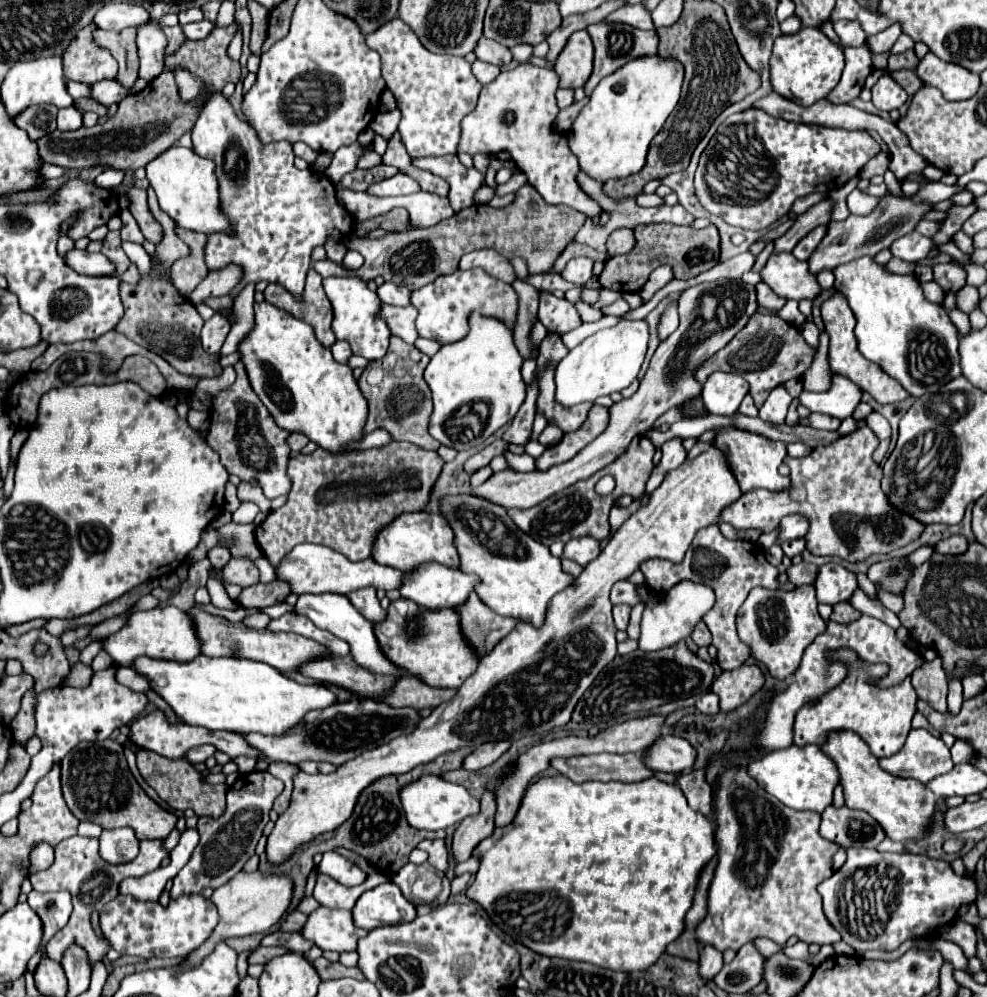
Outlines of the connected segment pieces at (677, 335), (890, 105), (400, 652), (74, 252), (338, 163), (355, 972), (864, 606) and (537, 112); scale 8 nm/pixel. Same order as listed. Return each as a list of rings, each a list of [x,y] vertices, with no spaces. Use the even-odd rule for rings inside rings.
[[[719,279],[713,283],[701,283],[685,289],[679,297],[677,331],[669,335],[665,341],[661,341],[661,345],[657,347],[649,363],[649,369],[639,383],[637,393],[609,407],[609,425],[605,433],[601,433],[595,441],[591,441],[585,449],[581,449],[577,457],[573,457],[567,463],[549,467],[547,471],[531,471],[531,473],[517,473],[511,469],[503,469],[499,473],[493,473],[483,485],[473,487],[471,495],[501,505],[505,509],[513,509],[513,507],[529,509],[539,505],[547,497],[563,491],[565,487],[589,479],[597,471],[605,469],[627,451],[633,437],[647,433],[665,411],[673,407],[681,407],[701,395],[701,383],[695,379],[695,371],[719,349],[723,349],[737,331],[745,327],[753,311],[757,311],[755,287],[745,285],[743,281]],[[707,321],[715,321],[717,325],[705,325]]]
[[[883,75],[871,89],[873,93],[873,105],[881,111],[899,109],[907,101],[907,93],[899,83],[891,79],[891,75]]]
[[[401,597],[391,601],[387,621],[375,625],[375,633],[381,641],[381,649],[385,649],[385,655],[395,665],[419,675],[431,687],[459,689],[463,681],[475,673],[479,661],[483,659],[483,653],[465,639],[457,609],[429,609]]]
[[[69,249],[63,257],[65,265],[71,267],[77,273],[83,275],[111,275],[115,267],[107,261],[103,253],[89,253],[89,251],[79,251],[79,249]]]
[[[349,145],[349,147],[337,149],[335,155],[333,155],[331,165],[329,165],[327,171],[325,171],[325,175],[327,175],[333,183],[337,183],[345,173],[351,173],[351,171],[357,167],[357,161],[359,161],[361,155],[363,155],[361,145]]]
[[[319,957],[317,961],[313,961],[313,967],[317,969],[317,973],[319,973],[319,977],[323,981],[327,981],[327,979],[341,979],[341,977],[365,979],[363,973],[361,973],[361,969],[357,969],[357,967],[345,967],[339,961],[337,963],[331,963],[325,957]]]
[[[855,589],[855,593],[851,595],[849,603],[851,603],[857,611],[861,611],[863,615],[877,617],[877,619],[881,619],[883,623],[887,623],[887,625],[893,627],[893,629],[897,629],[897,627],[901,625],[899,619],[897,619],[897,615],[895,615],[893,611],[889,611],[879,599],[869,597],[869,595],[867,595],[865,591],[861,591],[861,589]]]
[[[523,43],[513,47],[513,59],[517,61],[517,67],[501,71],[497,79],[483,85],[477,107],[461,121],[461,139],[457,145],[457,153],[509,153],[519,171],[527,175],[527,181],[547,203],[561,203],[585,213],[587,217],[595,217],[601,207],[577,183],[577,173],[581,171],[579,161],[569,149],[567,135],[553,125],[559,113],[555,99],[559,77],[551,69],[533,65],[531,57],[531,45]]]

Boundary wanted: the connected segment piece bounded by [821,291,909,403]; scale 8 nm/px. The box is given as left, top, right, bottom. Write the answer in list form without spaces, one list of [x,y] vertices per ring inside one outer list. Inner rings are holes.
[[[835,291],[827,301],[823,301],[821,305],[821,317],[825,323],[825,331],[829,333],[829,367],[839,373],[845,375],[847,379],[855,381],[863,391],[867,391],[869,395],[873,395],[879,403],[899,403],[905,397],[909,397],[909,393],[905,393],[905,389],[899,385],[897,379],[889,377],[877,363],[865,359],[859,349],[857,349],[857,339],[853,335],[853,327],[855,327],[855,317],[853,311],[847,305],[847,299],[843,293]]]

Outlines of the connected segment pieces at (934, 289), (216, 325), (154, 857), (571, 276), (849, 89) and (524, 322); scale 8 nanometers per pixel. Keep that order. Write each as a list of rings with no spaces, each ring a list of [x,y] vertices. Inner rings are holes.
[[[927,281],[927,283],[921,283],[921,289],[923,289],[923,295],[935,303],[935,305],[943,305],[943,299],[945,299],[945,291],[935,283],[935,281]]]
[[[215,313],[209,321],[205,321],[201,331],[201,343],[207,353],[217,353],[231,329],[231,321],[223,313]]]
[[[81,835],[71,837],[69,841],[63,841],[57,847],[55,863],[47,871],[41,871],[41,873],[35,873],[35,875],[29,877],[31,883],[33,883],[33,889],[37,889],[37,891],[61,891],[61,889],[67,889],[71,893],[71,897],[73,897],[73,913],[69,917],[69,923],[61,931],[57,931],[47,943],[49,959],[59,961],[61,953],[71,943],[83,945],[87,949],[87,953],[89,953],[91,963],[103,959],[105,953],[109,951],[109,943],[103,937],[99,939],[95,935],[95,931],[91,927],[91,921],[89,921],[89,915],[93,911],[101,911],[105,903],[109,903],[113,897],[117,897],[117,885],[121,883],[121,879],[125,879],[125,877],[141,877],[145,873],[151,873],[157,867],[161,867],[161,863],[169,857],[169,851],[165,849],[163,839],[159,839],[159,841],[157,839],[147,839],[147,841],[141,841],[141,851],[133,861],[121,863],[121,865],[109,865],[107,861],[103,861],[99,857],[97,843],[99,843],[99,839],[95,839],[95,837],[81,837]]]
[[[575,257],[565,265],[561,277],[575,285],[585,285],[593,277],[593,261],[589,257]]]
[[[847,47],[843,49],[845,55],[845,67],[838,85],[829,93],[827,99],[832,103],[849,103],[851,99],[859,97],[865,83],[867,73],[873,69],[871,65],[871,53],[863,47]]]
[[[513,285],[519,297],[519,309],[515,319],[515,345],[525,359],[539,355],[539,349],[531,343],[531,329],[537,323],[537,305],[539,293],[531,285]]]

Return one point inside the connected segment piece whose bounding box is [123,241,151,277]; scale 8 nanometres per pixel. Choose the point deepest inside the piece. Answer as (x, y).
(135, 252)

